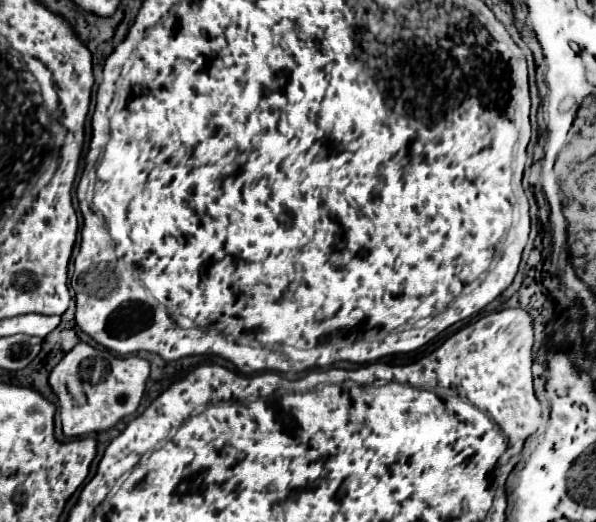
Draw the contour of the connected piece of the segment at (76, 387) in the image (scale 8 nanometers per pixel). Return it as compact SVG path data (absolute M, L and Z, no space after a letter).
M77 343L51 371L49 385L59 397L63 433L83 437L111 429L119 419L137 411L149 379L149 363L137 355L117 357L109 351L95 349L89 343Z

